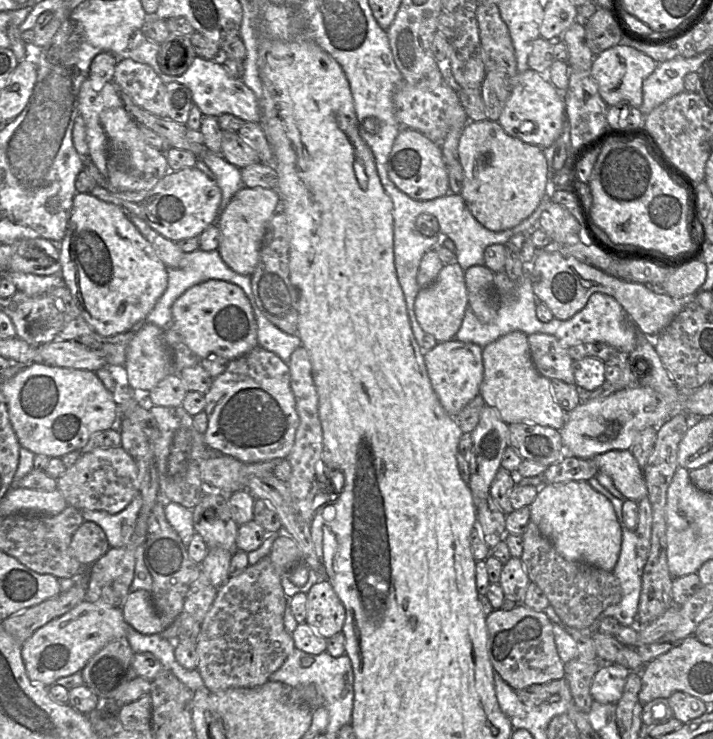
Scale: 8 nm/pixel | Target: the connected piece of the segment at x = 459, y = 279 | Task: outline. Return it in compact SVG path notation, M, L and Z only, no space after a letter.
M454 263L444 265L436 280L420 289L415 299L414 312L421 329L440 343L454 339L461 327L467 306L464 270L458 263Z

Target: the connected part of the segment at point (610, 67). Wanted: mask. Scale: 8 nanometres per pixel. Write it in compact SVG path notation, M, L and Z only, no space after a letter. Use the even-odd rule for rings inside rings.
M626 44L613 46L593 59L591 76L598 86L604 102L610 106L631 106L640 108L643 101L643 81L655 70L657 62L648 55Z

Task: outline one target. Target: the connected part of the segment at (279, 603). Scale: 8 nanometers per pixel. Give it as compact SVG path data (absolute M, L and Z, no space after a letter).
M266 556L218 588L196 642L197 670L210 693L263 685L295 649L292 634L284 628L289 598L281 585L282 575Z

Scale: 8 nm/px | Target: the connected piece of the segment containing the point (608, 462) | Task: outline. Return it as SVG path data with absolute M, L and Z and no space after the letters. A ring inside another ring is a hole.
M612 450L596 455L593 461L597 464L599 473L608 475L612 479L615 487L627 500L633 500L638 503L648 496L643 470L630 450Z

